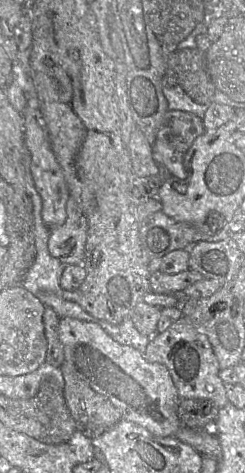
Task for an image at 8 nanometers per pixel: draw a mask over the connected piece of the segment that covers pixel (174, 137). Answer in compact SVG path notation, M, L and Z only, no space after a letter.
M168 110L157 138L166 138L175 150L185 153L204 132L203 119L197 115L180 110Z

